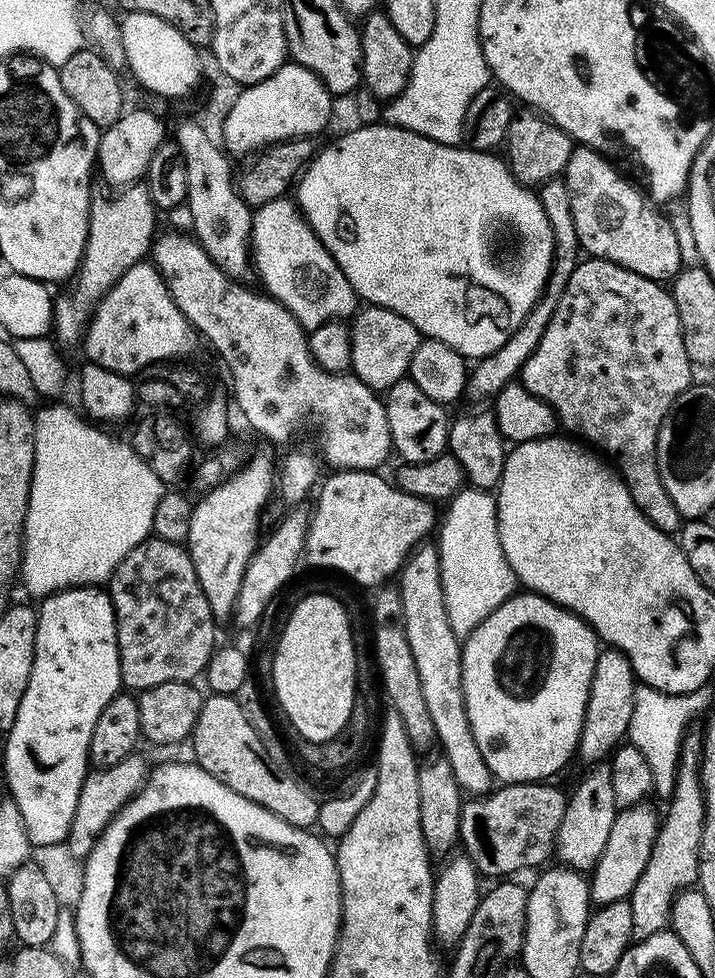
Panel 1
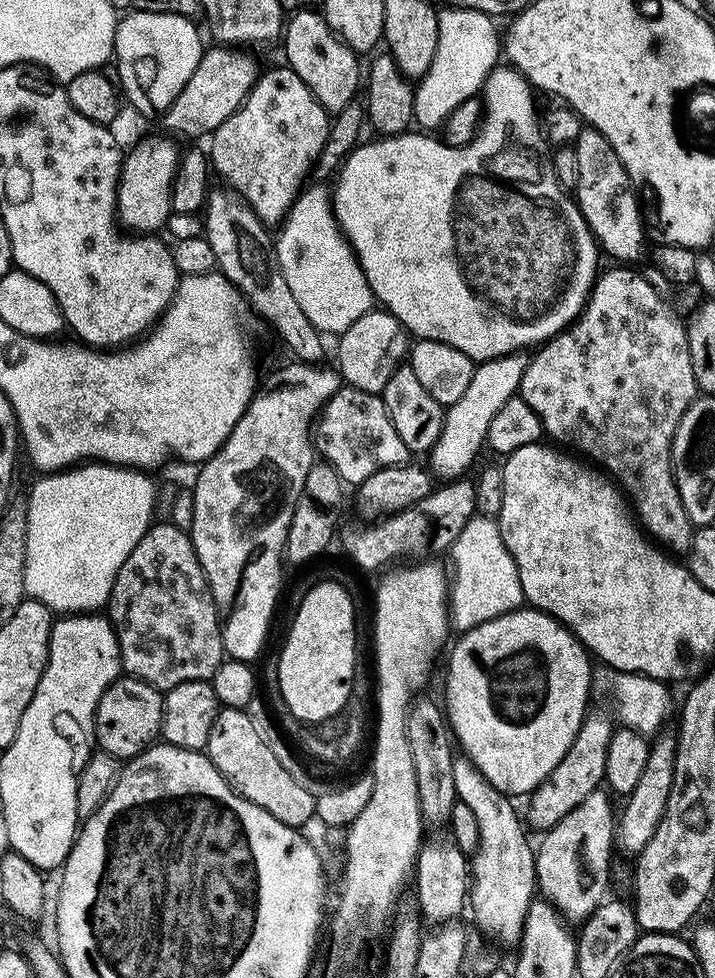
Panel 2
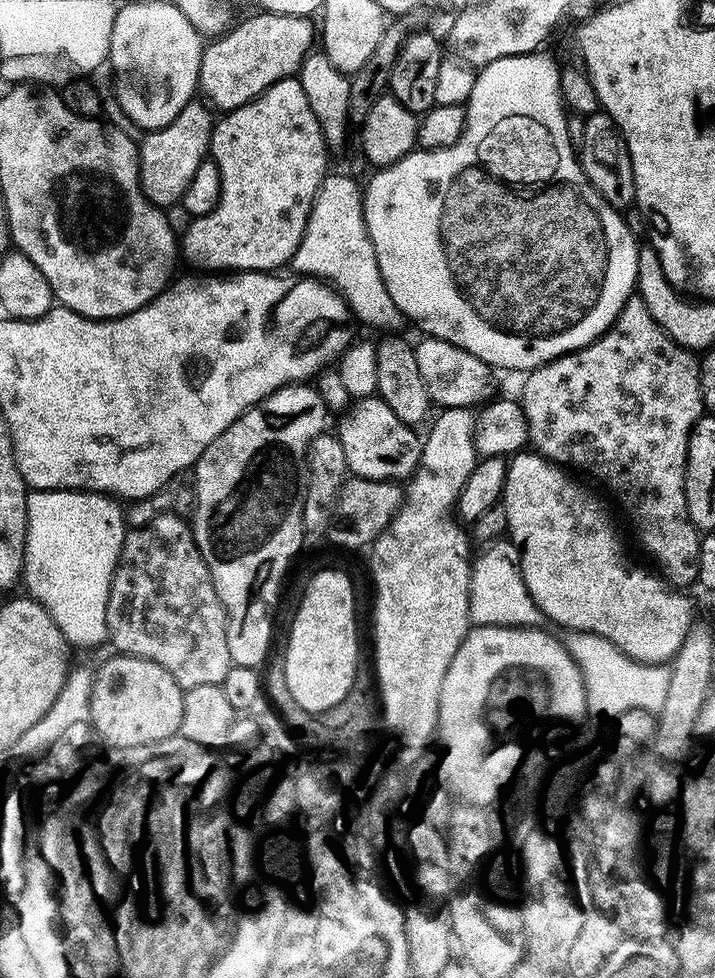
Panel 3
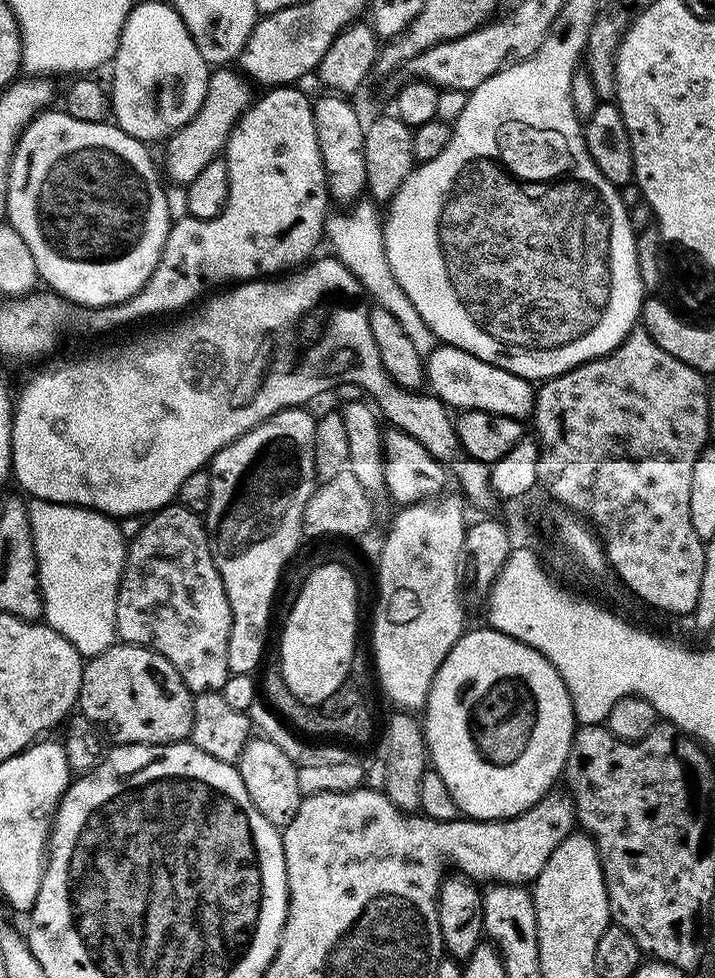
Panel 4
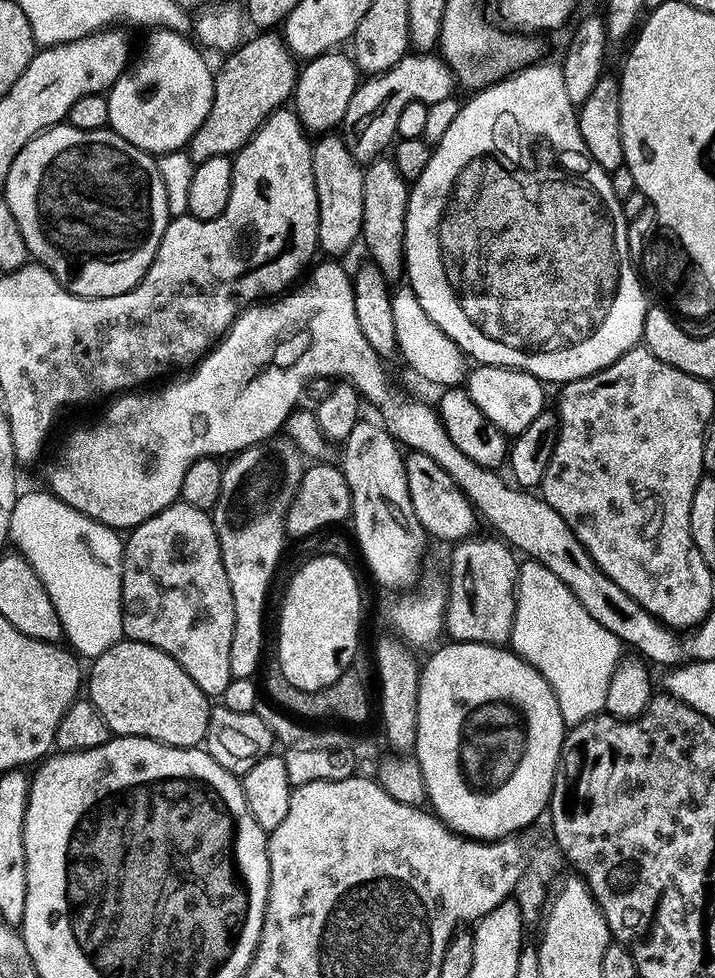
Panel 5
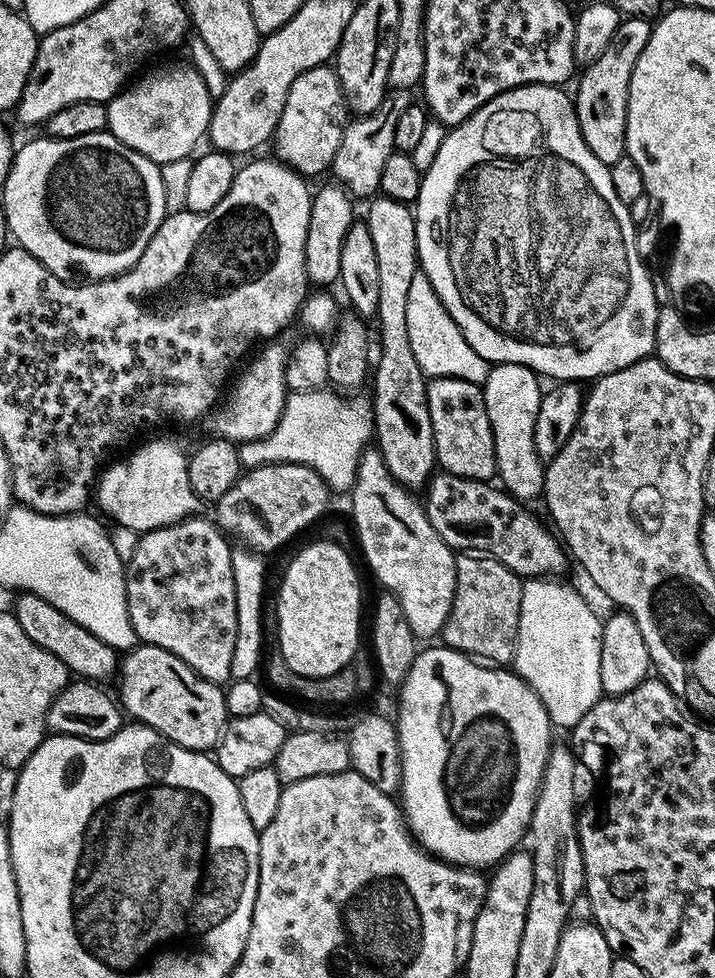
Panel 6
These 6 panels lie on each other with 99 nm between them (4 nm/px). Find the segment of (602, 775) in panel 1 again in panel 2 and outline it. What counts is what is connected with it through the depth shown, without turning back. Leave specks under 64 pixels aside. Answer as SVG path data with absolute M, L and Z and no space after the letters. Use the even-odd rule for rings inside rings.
M598 790L590 794L586 802L574 806L562 822L547 829L545 836L548 837L535 849L539 891L568 922L587 920L607 897L604 895L608 892L608 867L614 853L614 812L612 816L612 804L607 795L607 791Z

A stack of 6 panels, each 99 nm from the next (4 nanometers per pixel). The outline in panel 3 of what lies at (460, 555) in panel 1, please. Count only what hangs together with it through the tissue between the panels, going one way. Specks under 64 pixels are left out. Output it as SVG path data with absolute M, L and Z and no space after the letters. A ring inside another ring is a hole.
M496 542L485 548L488 549L480 557L475 557L472 565L472 581L468 595L469 621L473 625L485 628L530 628L539 625L542 615L534 598L530 598L526 590L526 582L516 561L516 545L511 542Z

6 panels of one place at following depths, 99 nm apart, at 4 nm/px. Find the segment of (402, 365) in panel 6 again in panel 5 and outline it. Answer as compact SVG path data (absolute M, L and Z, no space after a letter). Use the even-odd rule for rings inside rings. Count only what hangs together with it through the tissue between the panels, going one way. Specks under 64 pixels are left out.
M377 158L364 168L362 178L362 244L368 247L367 259L382 270L389 282L405 275L404 231L408 209L409 181L398 174L398 166L391 158Z

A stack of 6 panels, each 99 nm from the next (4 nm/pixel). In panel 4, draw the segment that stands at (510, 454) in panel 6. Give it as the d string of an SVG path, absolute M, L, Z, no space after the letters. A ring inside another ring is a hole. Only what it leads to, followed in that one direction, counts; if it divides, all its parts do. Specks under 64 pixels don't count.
M437 346L426 356L426 380L437 400L452 410L486 410L524 422L532 415L536 404L533 385L510 370L502 370L466 350L451 346Z

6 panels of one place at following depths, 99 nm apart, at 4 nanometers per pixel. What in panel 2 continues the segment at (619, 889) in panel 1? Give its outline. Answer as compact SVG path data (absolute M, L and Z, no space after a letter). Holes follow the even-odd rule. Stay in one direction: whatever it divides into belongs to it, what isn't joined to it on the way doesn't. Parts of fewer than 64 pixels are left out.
M660 734L648 749L646 770L642 770L642 779L638 786L623 801L624 813L619 813L618 823L614 828L614 844L617 849L631 854L639 854L654 838L654 830L658 830L658 822L662 822L662 814L666 810L666 802L670 798L670 786L674 782L674 754L676 753L675 735Z

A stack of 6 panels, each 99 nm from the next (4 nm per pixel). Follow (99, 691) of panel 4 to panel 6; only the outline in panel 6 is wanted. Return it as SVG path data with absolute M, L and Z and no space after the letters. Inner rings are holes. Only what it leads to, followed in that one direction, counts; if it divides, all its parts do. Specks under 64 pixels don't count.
M140 644L127 653L120 668L119 703L133 721L145 724L161 732L173 744L190 749L191 752L207 753L215 749L229 719L224 705L225 689L211 684L197 672L190 670L182 658L174 658L158 646Z

